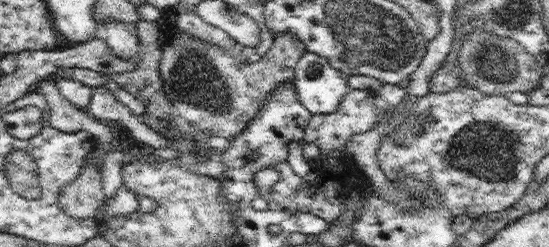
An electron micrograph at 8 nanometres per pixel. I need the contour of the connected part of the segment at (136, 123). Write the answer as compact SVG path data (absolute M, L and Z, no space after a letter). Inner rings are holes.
M106 85L94 87L91 93L91 102L86 111L97 120L114 122L117 129L126 129L142 143L154 147L154 149L166 149L169 141L163 134L148 127L146 116L134 116L132 110L118 101L108 90Z

